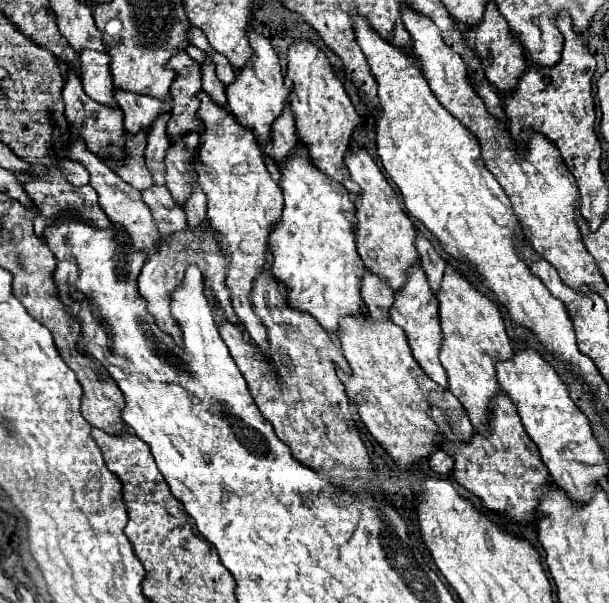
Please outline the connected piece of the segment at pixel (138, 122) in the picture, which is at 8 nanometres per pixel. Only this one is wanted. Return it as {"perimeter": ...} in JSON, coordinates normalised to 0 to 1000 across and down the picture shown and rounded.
{"perimeter":[[[189,148],[192,171],[205,191],[205,217],[215,224],[225,224],[228,217],[245,221],[251,211],[251,201],[258,201],[261,191],[281,187],[284,171],[268,171],[241,158],[222,158],[212,151],[195,151]]]}

